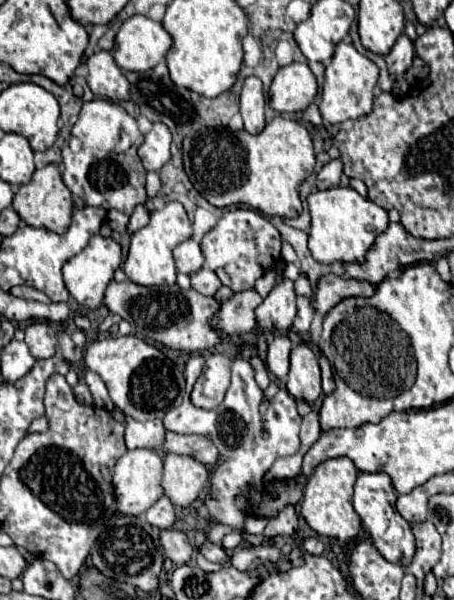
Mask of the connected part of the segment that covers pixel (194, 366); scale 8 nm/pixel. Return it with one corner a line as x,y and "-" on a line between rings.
193,355
193,357
187,361
187,365
185,365
187,393
191,391
191,387
193,387
193,383
195,383
195,379
201,375
201,371
203,371
203,365
205,365
205,359
203,359
201,355

